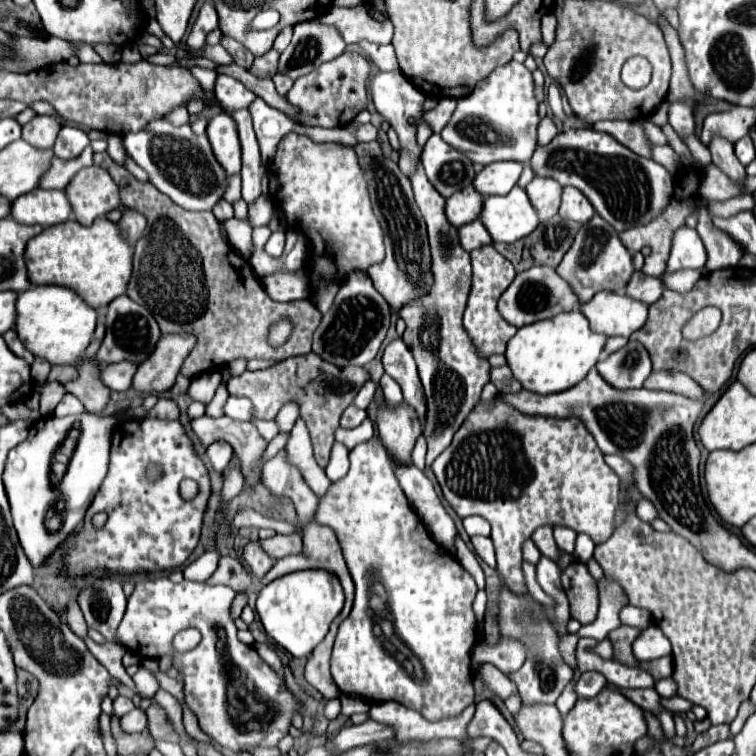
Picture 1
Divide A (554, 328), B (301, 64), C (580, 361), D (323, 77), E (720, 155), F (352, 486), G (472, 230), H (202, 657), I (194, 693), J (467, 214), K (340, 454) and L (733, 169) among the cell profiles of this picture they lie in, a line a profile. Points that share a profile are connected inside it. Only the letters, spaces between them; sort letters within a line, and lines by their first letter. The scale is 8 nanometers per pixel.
A C
B
D
E L
F
G
H I
J
K

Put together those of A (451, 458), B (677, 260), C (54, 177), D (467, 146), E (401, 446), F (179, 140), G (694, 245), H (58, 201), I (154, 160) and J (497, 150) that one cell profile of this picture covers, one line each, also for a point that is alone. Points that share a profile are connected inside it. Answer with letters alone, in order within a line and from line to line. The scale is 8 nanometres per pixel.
A
B G
C
D J
E
F I
H

